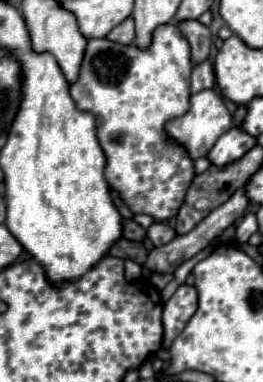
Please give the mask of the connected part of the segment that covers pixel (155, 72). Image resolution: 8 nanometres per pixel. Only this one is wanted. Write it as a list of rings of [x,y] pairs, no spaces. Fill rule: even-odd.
[[[160,25],[154,31],[152,47],[140,51],[134,45],[114,45],[106,39],[88,39],[86,55],[80,67],[78,81],[70,87],[70,95],[80,111],[88,111],[96,117],[98,141],[108,159],[106,181],[114,189],[124,205],[136,215],[144,213],[156,221],[168,221],[176,217],[184,195],[194,179],[194,161],[188,151],[166,135],[166,121],[184,115],[190,109],[190,45],[174,25]]]

